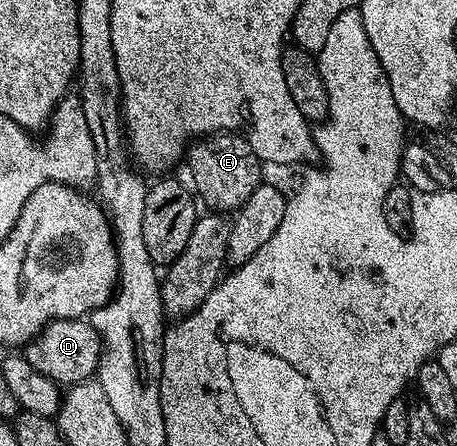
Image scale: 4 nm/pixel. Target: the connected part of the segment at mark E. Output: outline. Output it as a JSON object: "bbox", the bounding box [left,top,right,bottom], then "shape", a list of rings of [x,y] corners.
{"bbox":[187,132,263,212],"shape":[[[222,132],[220,134],[206,134],[198,138],[188,147],[187,165],[191,168],[191,176],[195,176],[192,189],[202,203],[206,202],[208,209],[213,212],[236,212],[255,192],[255,188],[262,185],[261,169],[263,163],[251,144],[236,132]]]}

